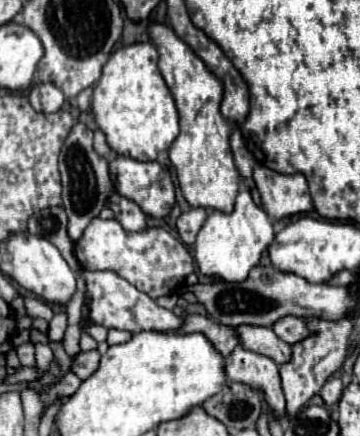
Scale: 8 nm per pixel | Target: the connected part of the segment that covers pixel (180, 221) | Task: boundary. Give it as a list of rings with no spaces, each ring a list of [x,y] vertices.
[[[193,208],[189,212],[183,212],[179,218],[177,218],[177,232],[181,236],[181,240],[187,244],[187,246],[193,246],[195,244],[195,236],[197,232],[201,230],[203,222],[207,218],[207,212],[203,208]]]

